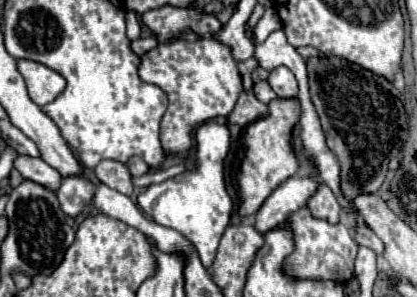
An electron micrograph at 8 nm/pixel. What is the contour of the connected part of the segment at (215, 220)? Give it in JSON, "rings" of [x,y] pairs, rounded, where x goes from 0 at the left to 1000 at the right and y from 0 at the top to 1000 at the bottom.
{"rings":[[[578,306],[564,367],[544,387],[544,414],[496,407],[468,434],[468,522],[472,549],[463,576],[439,576],[424,596],[410,596],[381,623],[357,623],[329,663],[329,690],[357,724],[372,751],[429,778],[472,845],[492,906],[511,892],[520,832],[535,778],[544,771],[559,717],[559,670],[544,643],[540,542],[554,515],[554,441],[549,421],[592,428],[597,414],[640,387],[640,354],[612,327],[607,306]]]}

